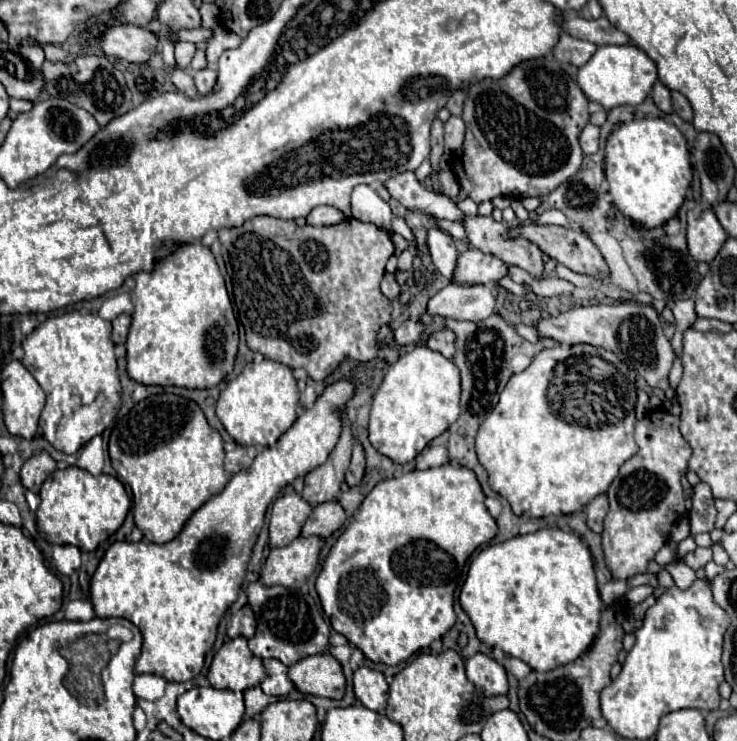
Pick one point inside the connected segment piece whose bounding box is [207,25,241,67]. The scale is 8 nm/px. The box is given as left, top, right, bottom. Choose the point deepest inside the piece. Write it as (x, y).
(222, 39)

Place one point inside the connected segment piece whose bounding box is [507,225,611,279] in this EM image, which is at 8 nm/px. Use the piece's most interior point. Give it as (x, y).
(571, 248)

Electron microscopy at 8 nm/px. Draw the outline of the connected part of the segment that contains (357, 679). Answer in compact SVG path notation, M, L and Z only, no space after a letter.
M359 667L353 675L355 697L361 701L363 707L381 713L387 703L387 681L379 671L369 667Z

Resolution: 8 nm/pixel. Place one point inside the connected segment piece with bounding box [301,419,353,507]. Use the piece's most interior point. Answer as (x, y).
(321, 485)

